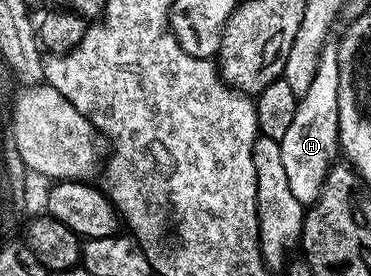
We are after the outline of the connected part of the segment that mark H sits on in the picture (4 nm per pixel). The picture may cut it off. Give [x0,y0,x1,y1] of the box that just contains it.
[280,44,342,206]

